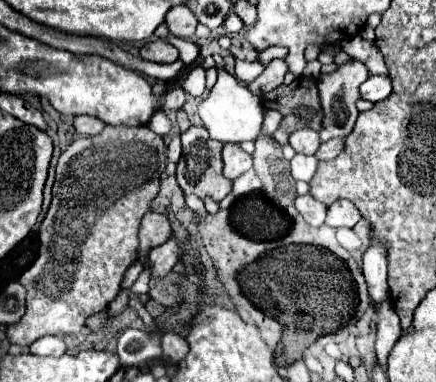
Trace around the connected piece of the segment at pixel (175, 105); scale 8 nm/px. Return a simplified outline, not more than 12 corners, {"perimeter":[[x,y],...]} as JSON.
{"perimeter":[[182,88],[168,92],[170,110],[180,110],[186,92]]}

